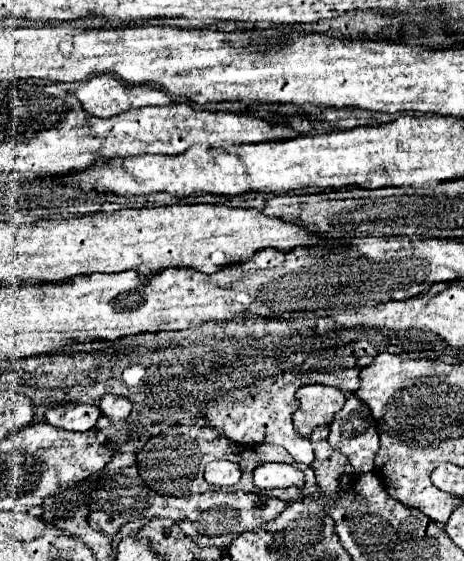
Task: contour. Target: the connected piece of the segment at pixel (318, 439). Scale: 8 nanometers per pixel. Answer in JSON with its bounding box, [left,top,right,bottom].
[311,426,359,502]

